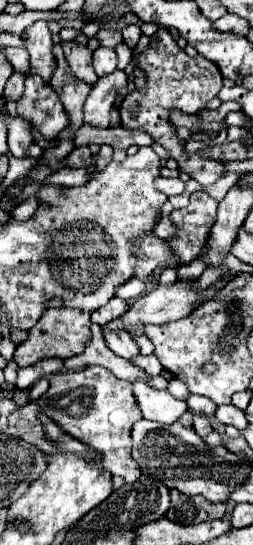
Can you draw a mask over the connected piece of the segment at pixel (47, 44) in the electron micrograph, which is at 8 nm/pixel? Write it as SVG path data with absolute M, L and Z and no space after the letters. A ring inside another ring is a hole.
M48 21L32 23L20 37L30 53L30 73L40 75L44 81L48 81L56 69L56 57L52 53L54 41L52 31L48 29Z

